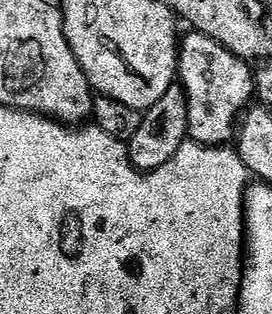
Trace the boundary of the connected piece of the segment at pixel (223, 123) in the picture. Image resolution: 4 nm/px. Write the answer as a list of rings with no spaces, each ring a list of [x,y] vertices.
[[[188,33],[178,43],[178,83],[188,98],[188,139],[207,147],[231,144],[238,124],[256,94],[254,71],[245,60],[230,53],[218,41]]]

